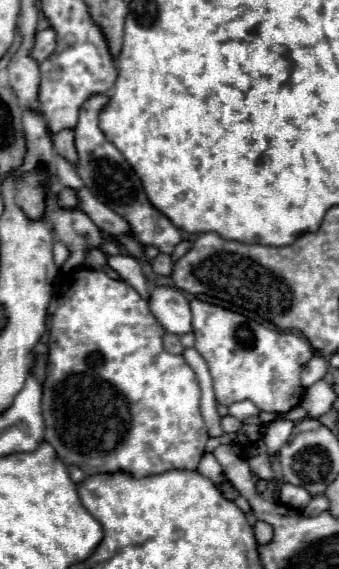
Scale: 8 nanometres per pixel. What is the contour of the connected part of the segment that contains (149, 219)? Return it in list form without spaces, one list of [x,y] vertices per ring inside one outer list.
[[[106,94],[90,96],[84,102],[84,108],[80,110],[78,124],[74,128],[74,142],[76,142],[76,150],[78,150],[76,174],[84,180],[84,186],[98,200],[102,200],[106,206],[110,206],[114,212],[118,212],[120,216],[124,216],[130,222],[134,238],[138,242],[148,244],[148,246],[152,244],[152,246],[160,248],[160,252],[170,254],[172,248],[182,240],[180,230],[164,214],[160,214],[156,208],[152,208],[152,204],[148,202],[148,198],[146,198],[146,194],[142,190],[142,184],[140,184],[138,176],[130,168],[130,164],[124,160],[124,156],[120,154],[120,150],[114,144],[110,144],[110,140],[100,130],[100,126],[98,126],[98,114],[100,114],[102,106],[106,104],[106,100],[108,100]]]

